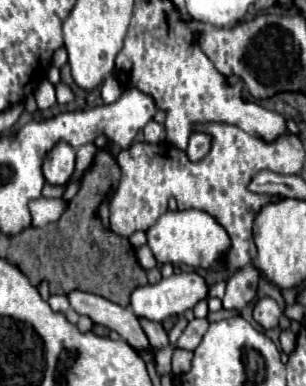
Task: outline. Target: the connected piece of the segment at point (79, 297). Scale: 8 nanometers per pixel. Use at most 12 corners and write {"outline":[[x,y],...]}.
{"outline":[[72,290],[68,302],[116,330],[134,350],[154,352],[138,316],[102,296]]}

